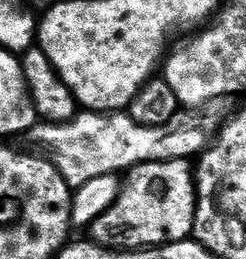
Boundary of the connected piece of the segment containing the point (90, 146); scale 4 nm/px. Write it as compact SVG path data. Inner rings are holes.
M81 111L73 122L65 124L46 124L46 138L48 142L43 145L49 159L56 158L53 163L59 174L63 176L69 187L80 189L97 179L98 176L120 174L133 169L146 162L160 162L160 131L156 127L140 126L124 112L101 114L97 111Z

